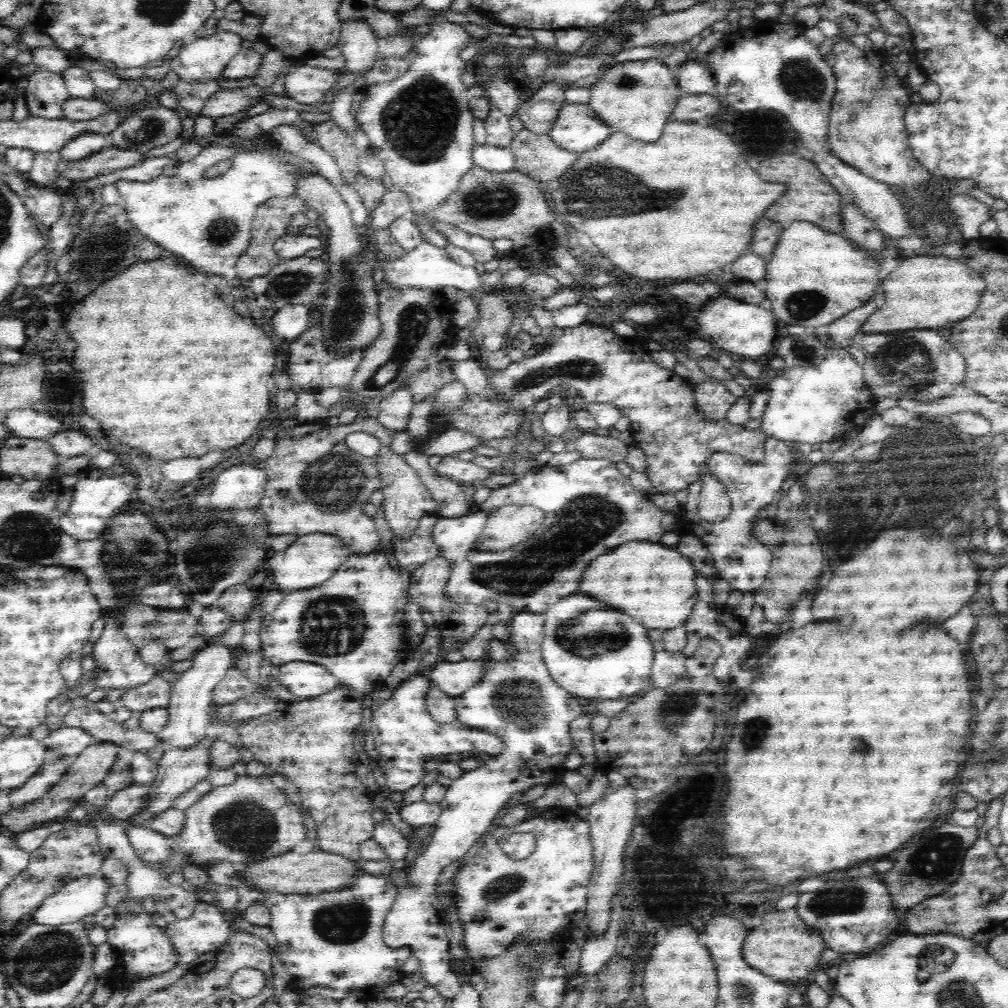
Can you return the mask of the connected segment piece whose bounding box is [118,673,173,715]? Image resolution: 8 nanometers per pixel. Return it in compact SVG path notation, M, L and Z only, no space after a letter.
M157 674L150 682L128 689L120 698L118 705L126 706L134 715L153 708L168 708L173 683L169 678Z

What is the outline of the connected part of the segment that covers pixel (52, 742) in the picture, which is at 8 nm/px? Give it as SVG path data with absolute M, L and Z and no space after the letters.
M66 724L56 732L50 733L42 741L44 746L53 748L53 750L63 754L65 758L77 756L95 742L96 740L93 739L88 730Z

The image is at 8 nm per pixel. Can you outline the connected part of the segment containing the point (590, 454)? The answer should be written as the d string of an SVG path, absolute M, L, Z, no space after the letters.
M584 433L575 441L580 459L608 459L612 463L625 462L630 446L615 437L600 437L594 433Z

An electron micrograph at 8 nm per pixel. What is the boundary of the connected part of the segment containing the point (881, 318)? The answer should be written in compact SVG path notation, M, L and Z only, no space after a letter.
M906 254L898 265L881 284L882 297L886 298L884 306L866 320L862 326L863 333L896 332L896 330L950 330L948 324L956 324L968 318L978 308L982 294L987 291L984 278L979 272L964 264L960 258L946 258L945 256L909 255Z

